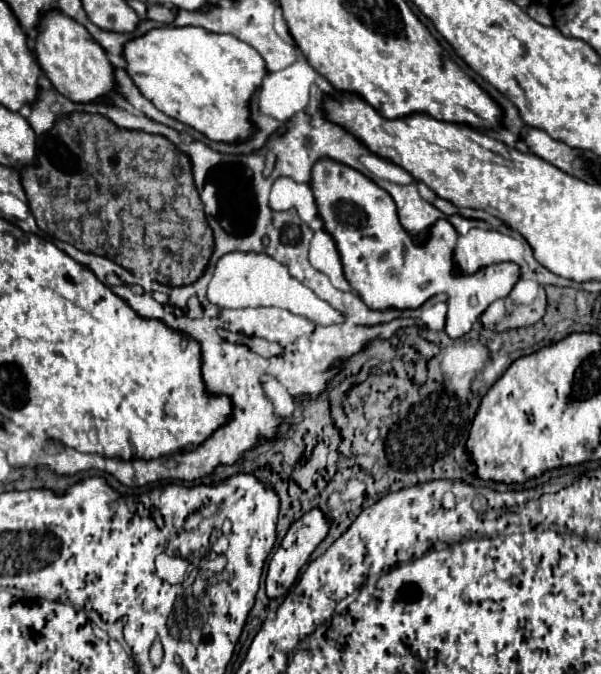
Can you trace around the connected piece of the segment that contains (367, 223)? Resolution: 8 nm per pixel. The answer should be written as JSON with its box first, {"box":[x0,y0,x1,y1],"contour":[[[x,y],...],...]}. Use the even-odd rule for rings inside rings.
{"box":[310,157,458,311],"contour":[[[322,157],[314,163],[310,187],[316,199],[318,215],[326,233],[336,241],[344,277],[360,299],[376,311],[416,309],[428,297],[450,293],[450,285],[458,281],[452,275],[456,229],[446,219],[436,221],[424,241],[416,243],[400,225],[394,199],[360,171]]]}

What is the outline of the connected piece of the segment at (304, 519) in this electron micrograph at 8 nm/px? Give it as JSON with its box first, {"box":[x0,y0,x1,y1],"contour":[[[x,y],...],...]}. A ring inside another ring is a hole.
{"box":[266,507,332,599],"contour":[[[318,507],[310,509],[310,511],[304,513],[298,521],[292,523],[292,527],[290,527],[288,533],[286,533],[286,537],[282,539],[280,547],[276,549],[274,557],[272,557],[270,563],[268,563],[266,595],[268,595],[270,599],[276,599],[276,597],[286,595],[286,591],[294,585],[294,581],[296,581],[300,569],[304,567],[304,563],[310,559],[312,551],[326,539],[330,527],[332,527],[332,519],[328,519],[328,517],[322,513],[322,509],[318,509]]]}

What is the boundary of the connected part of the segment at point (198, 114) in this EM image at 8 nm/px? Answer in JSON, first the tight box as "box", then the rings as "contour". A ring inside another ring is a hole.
{"box":[122,27,266,143],"contour":[[[158,27],[150,29],[142,37],[136,37],[124,45],[122,57],[126,61],[126,73],[140,89],[140,93],[150,99],[168,117],[190,125],[212,141],[240,143],[254,133],[254,125],[248,119],[248,99],[254,87],[266,77],[266,63],[256,49],[248,43],[226,33],[208,33],[202,27]]]}

